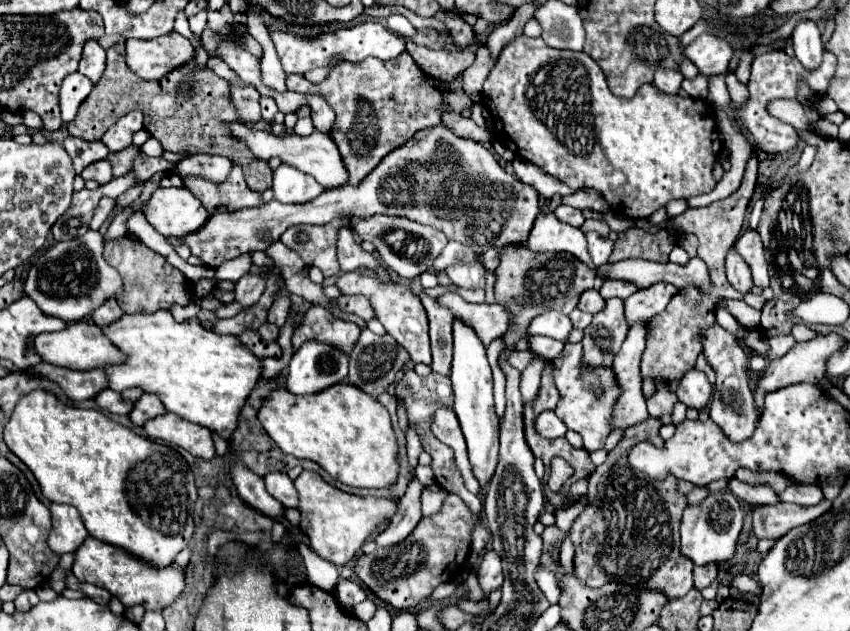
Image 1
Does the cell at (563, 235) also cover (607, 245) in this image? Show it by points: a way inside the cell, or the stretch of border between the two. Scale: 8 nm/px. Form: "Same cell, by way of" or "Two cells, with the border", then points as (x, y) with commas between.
Two cells, with the border (585, 233), (585, 241), (587, 241), (590, 256), (593, 258), (593, 263), (597, 267)

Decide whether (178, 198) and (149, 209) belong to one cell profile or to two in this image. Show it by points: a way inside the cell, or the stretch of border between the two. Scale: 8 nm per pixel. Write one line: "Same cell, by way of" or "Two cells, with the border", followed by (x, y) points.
Same cell, by way of (165, 209)

